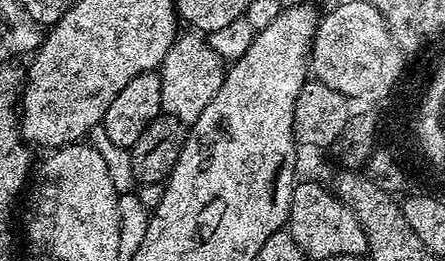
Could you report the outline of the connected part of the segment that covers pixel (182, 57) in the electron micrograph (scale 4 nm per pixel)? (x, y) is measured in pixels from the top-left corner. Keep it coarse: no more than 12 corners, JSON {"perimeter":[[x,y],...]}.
{"perimeter":[[199,32],[177,36],[158,72],[163,112],[191,123],[226,61]]}

